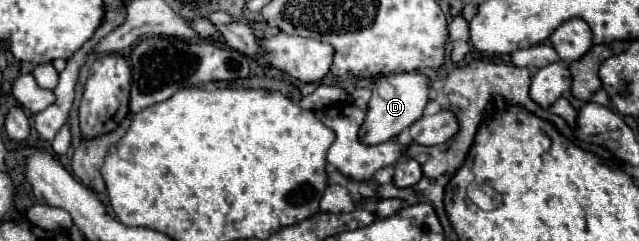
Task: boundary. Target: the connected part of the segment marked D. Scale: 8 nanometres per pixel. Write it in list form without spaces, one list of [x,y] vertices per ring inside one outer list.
[[[390,74],[380,76],[372,88],[372,98],[368,102],[364,124],[360,126],[360,142],[368,146],[384,144],[392,140],[396,134],[406,130],[412,122],[422,116],[422,110],[428,102],[428,78],[424,74]]]

